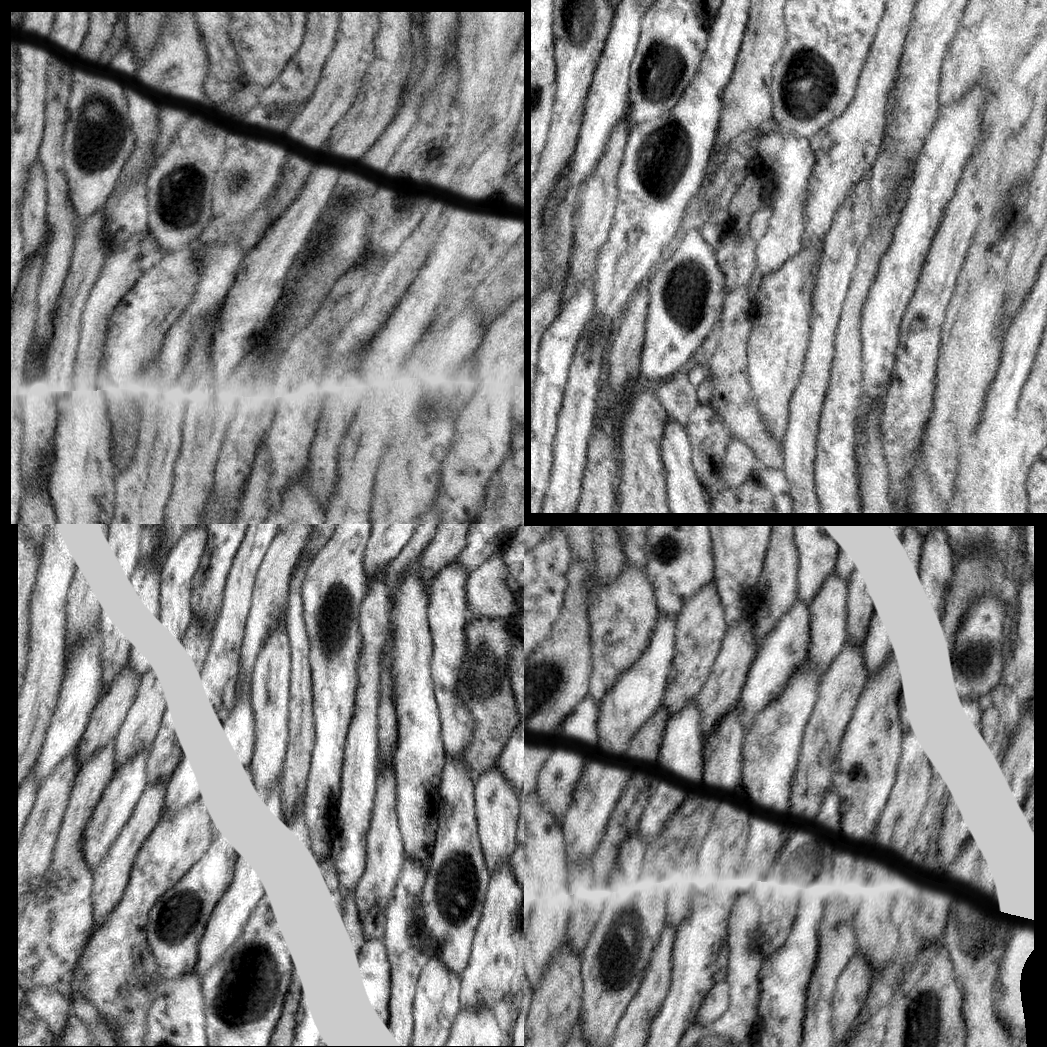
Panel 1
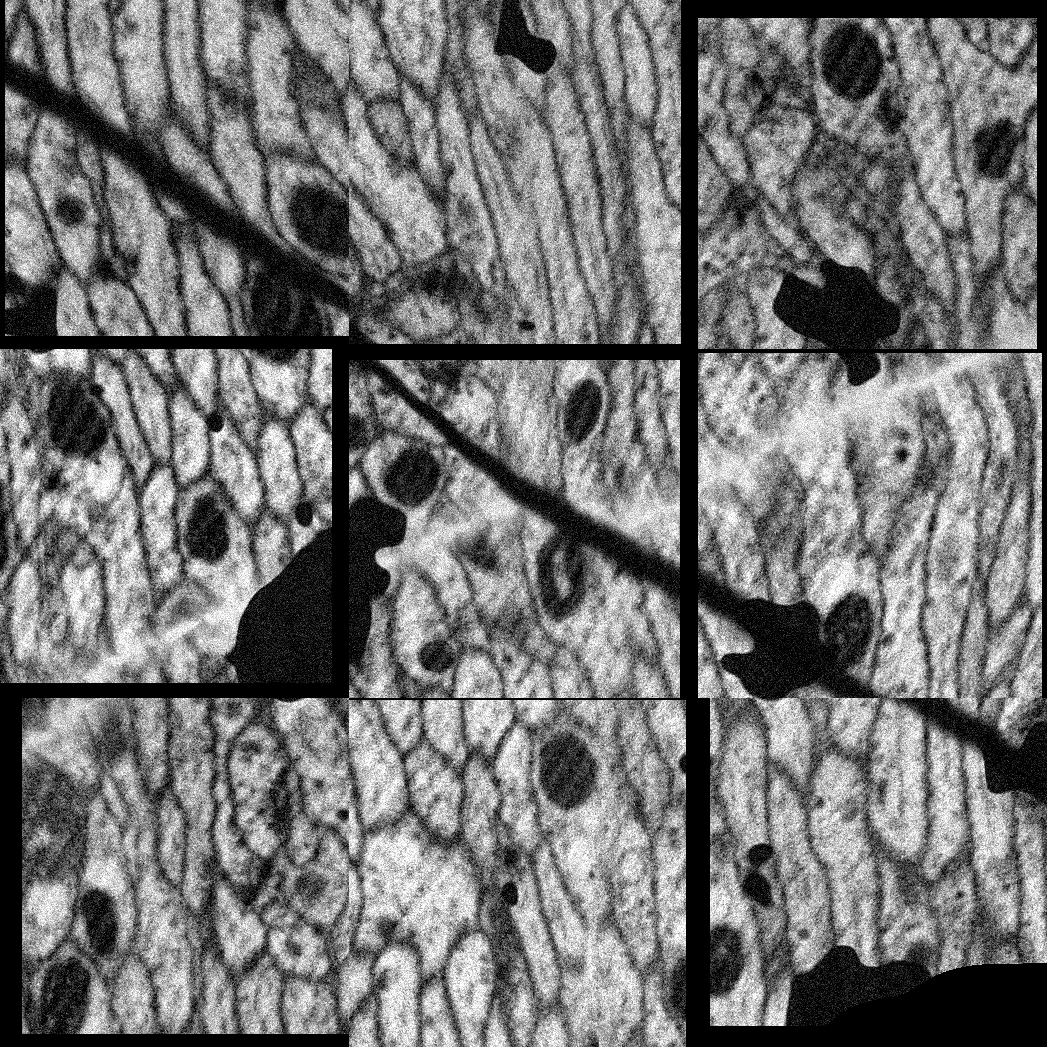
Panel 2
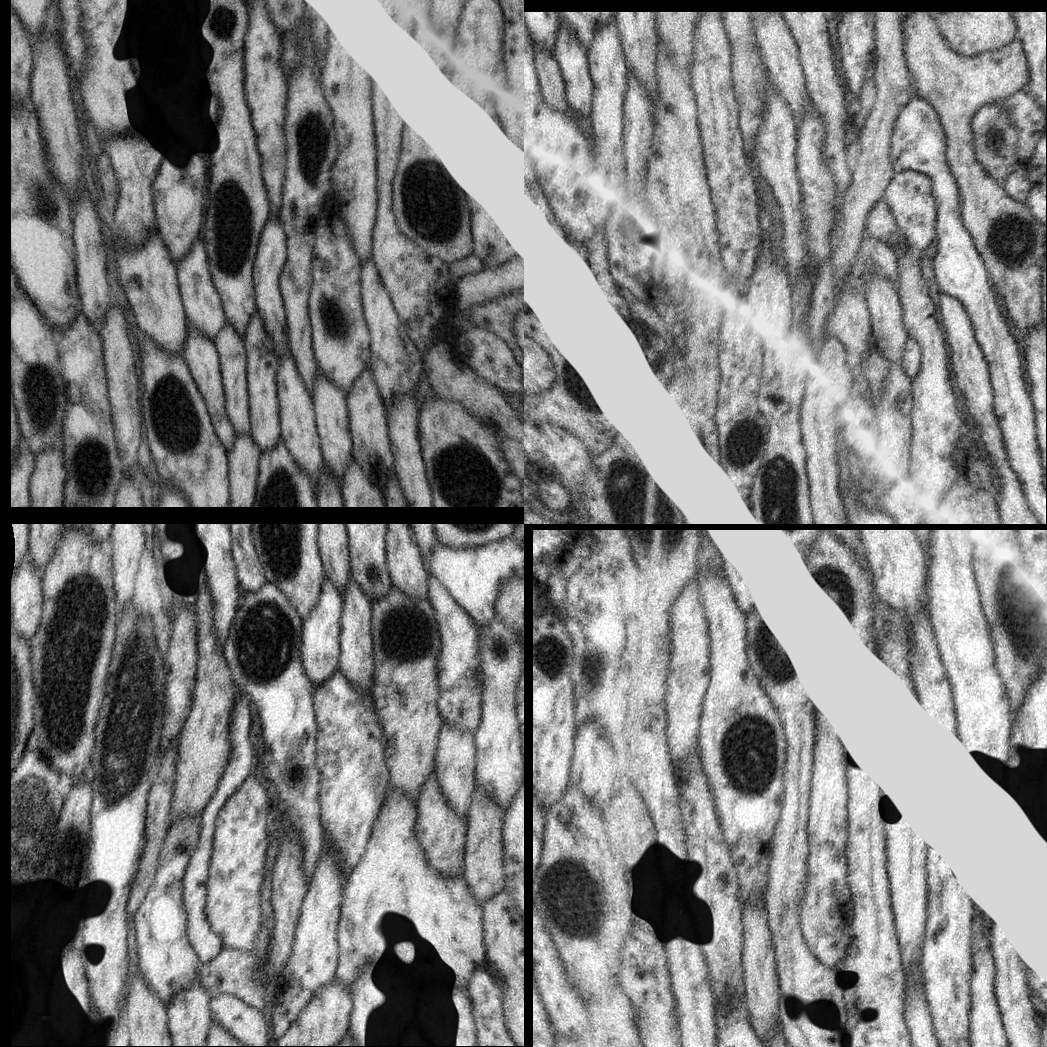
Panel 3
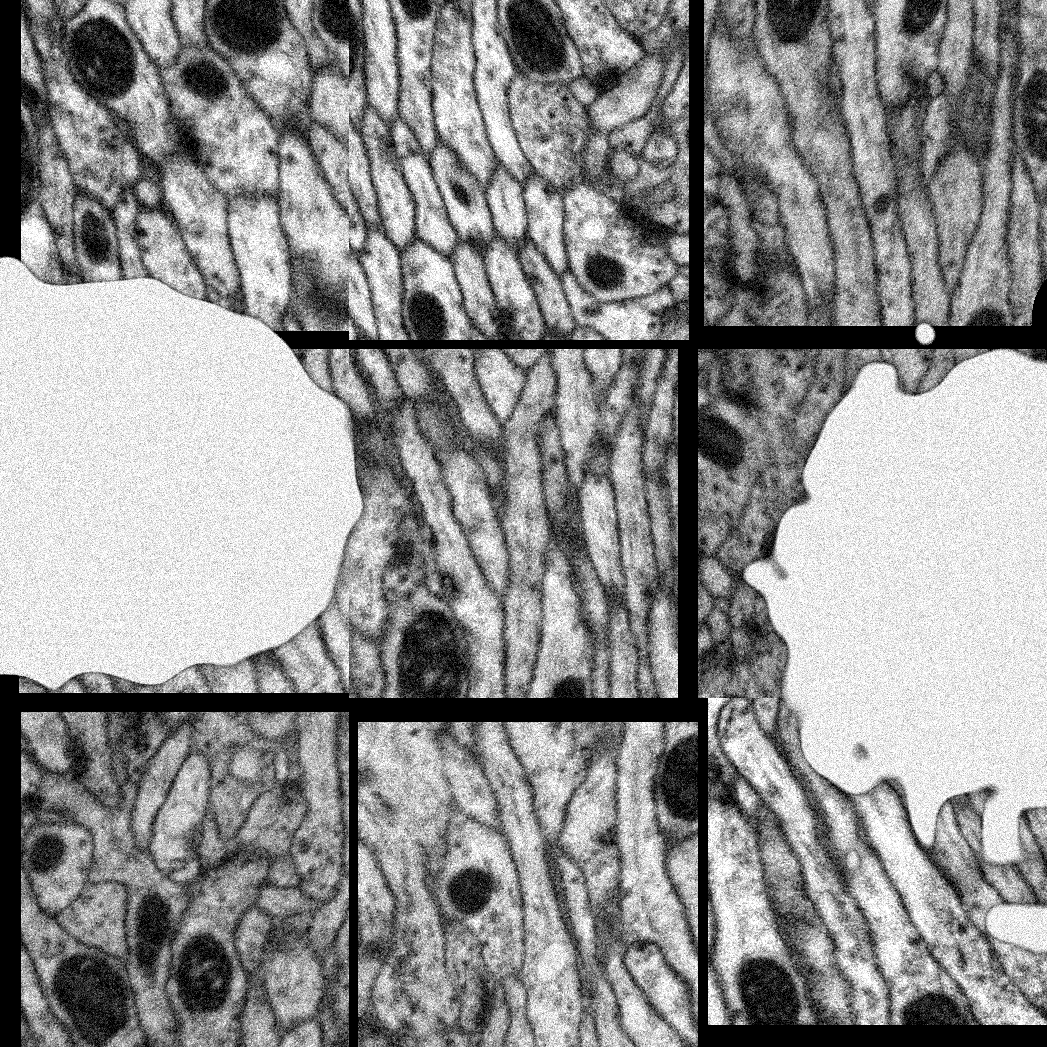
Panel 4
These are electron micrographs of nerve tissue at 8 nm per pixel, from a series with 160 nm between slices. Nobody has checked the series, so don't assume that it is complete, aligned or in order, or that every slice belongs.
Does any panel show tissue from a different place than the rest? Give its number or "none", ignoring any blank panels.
none

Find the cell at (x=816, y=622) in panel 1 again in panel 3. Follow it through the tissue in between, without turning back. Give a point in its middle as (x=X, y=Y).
(x=264, y=418)

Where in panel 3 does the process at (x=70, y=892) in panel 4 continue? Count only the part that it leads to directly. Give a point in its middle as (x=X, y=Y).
(x=1031, y=118)

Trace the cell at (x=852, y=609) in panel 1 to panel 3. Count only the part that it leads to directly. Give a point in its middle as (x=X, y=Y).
(x=232, y=354)

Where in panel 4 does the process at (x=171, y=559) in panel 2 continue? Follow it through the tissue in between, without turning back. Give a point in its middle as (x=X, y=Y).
(x=380, y=261)

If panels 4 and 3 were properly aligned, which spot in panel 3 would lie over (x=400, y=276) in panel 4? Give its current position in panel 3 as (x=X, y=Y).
(x=257, y=452)

